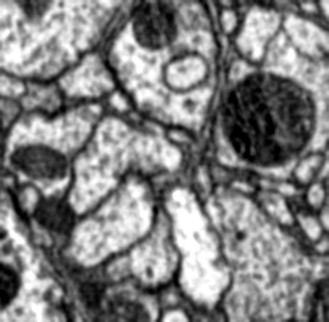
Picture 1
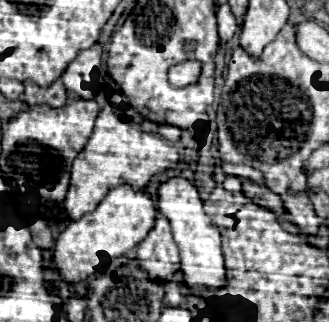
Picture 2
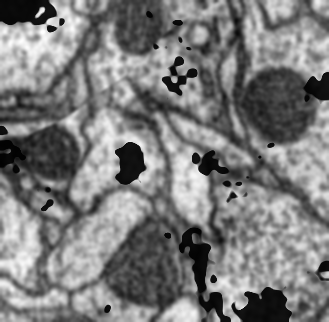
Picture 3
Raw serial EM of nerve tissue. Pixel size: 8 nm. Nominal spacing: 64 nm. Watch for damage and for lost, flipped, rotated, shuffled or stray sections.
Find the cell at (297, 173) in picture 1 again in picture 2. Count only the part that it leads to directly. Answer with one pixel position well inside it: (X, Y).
(323, 157)

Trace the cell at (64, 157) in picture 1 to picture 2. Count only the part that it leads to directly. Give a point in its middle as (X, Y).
(38, 147)

